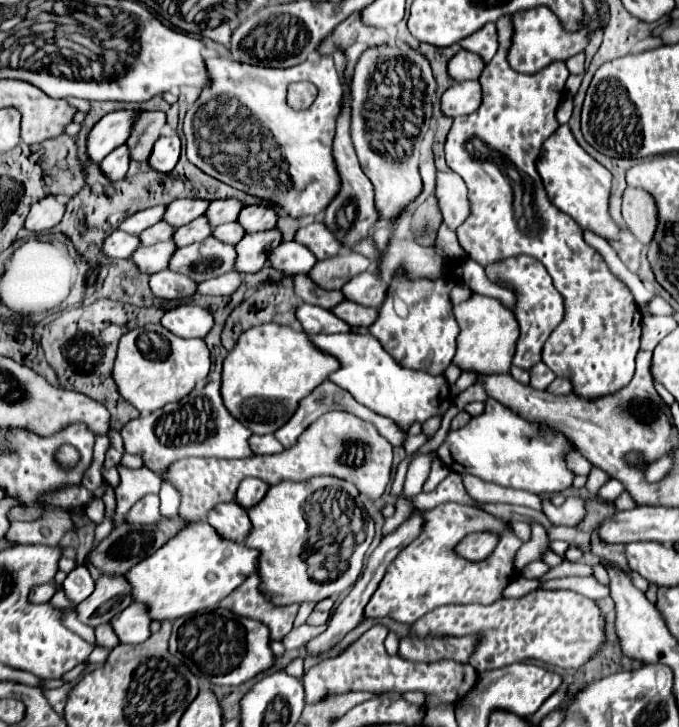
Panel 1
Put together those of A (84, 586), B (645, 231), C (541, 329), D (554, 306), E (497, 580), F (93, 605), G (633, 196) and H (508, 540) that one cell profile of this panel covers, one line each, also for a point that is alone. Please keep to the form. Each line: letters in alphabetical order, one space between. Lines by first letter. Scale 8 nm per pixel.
A
B G
C D
E H
F

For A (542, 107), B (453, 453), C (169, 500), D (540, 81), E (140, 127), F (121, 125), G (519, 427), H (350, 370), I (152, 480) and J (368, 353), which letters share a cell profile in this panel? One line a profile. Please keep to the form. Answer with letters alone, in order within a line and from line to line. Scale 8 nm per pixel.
A D
B G
C
E
F
H J
I

